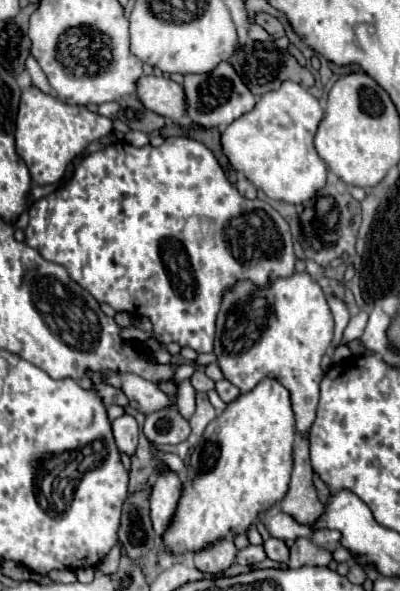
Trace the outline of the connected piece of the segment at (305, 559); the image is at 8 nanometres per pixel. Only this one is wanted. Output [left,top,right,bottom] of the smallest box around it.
[289,537,331,569]

